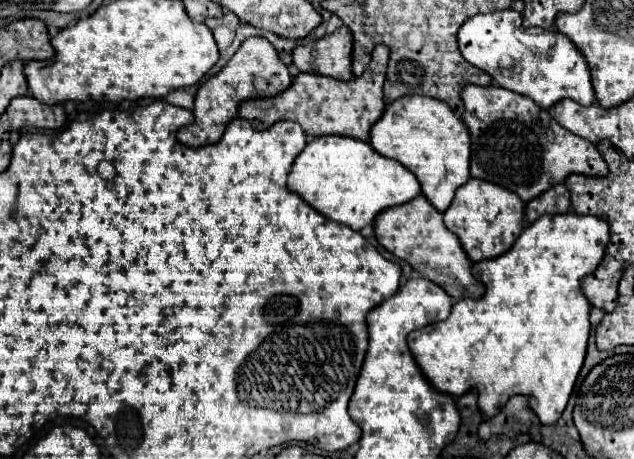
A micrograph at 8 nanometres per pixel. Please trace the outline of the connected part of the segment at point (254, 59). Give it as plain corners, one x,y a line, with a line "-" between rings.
247,38
235,52
235,56
227,62
227,66
219,74
215,74
213,78
209,78
205,84
199,86
195,94
195,106
193,106
195,124
199,128
181,128
177,132
177,140
189,148
215,144
221,140
225,126
237,116
237,108
243,100
275,96
287,90
289,86
291,86
289,70
279,60
275,48
271,48
271,44
263,38

